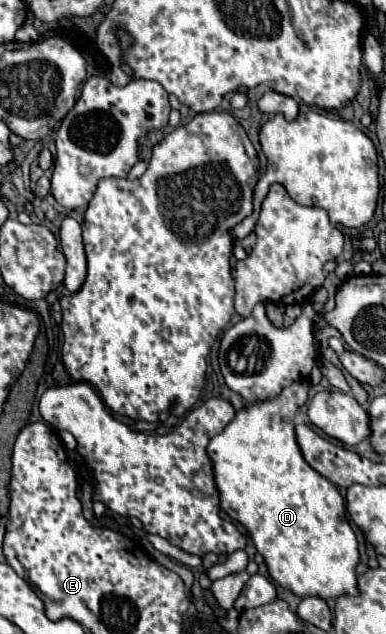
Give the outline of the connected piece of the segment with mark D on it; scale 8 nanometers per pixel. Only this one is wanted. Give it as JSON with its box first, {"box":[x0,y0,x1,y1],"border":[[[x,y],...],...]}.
{"box":[208,381,360,601],"border":[[[296,381],[296,383],[288,385],[288,387],[280,393],[280,397],[274,397],[274,399],[270,399],[270,401],[256,403],[256,405],[252,405],[252,407],[246,407],[246,409],[238,411],[236,417],[226,425],[226,429],[224,429],[222,433],[218,433],[218,435],[210,441],[210,445],[208,445],[208,455],[210,455],[210,459],[214,461],[214,479],[216,479],[216,487],[218,487],[218,491],[220,491],[222,509],[224,509],[232,519],[240,521],[240,523],[248,529],[248,533],[250,533],[250,537],[252,537],[252,541],[254,541],[258,553],[264,557],[264,561],[266,561],[266,565],[268,565],[270,577],[272,577],[282,589],[288,589],[288,591],[292,591],[292,593],[298,595],[298,597],[320,597],[320,599],[328,601],[328,599],[336,599],[336,597],[340,597],[340,595],[356,595],[356,593],[358,593],[356,565],[358,565],[358,561],[360,561],[360,555],[358,555],[358,541],[356,541],[356,535],[354,535],[354,531],[350,529],[348,519],[346,519],[344,499],[342,499],[340,491],[336,489],[334,483],[330,483],[326,477],[322,477],[318,471],[314,471],[314,469],[304,461],[304,457],[302,457],[302,453],[300,453],[300,447],[298,447],[298,443],[296,443],[294,415],[296,415],[298,407],[302,407],[302,405],[306,403],[306,399],[308,399],[308,385],[302,383],[302,381]]]}

